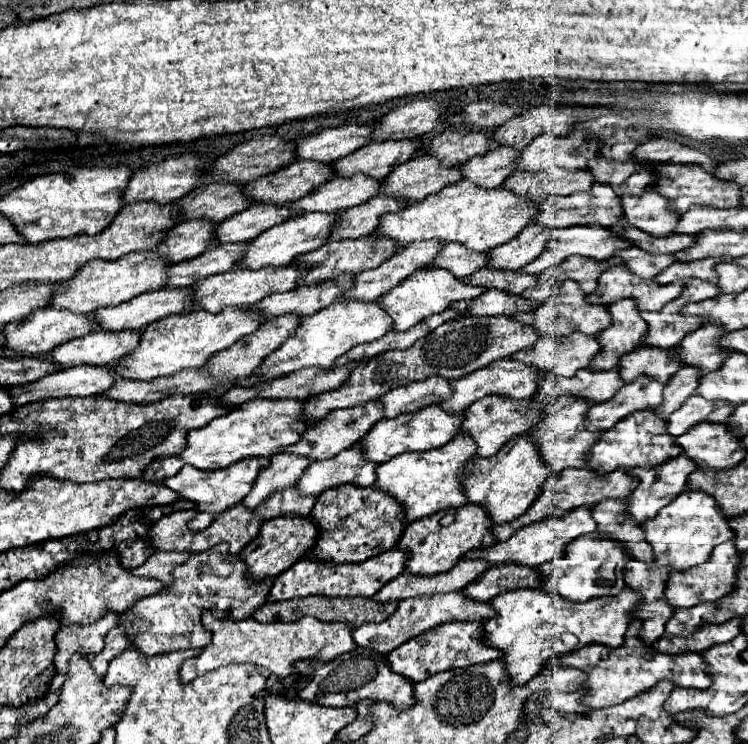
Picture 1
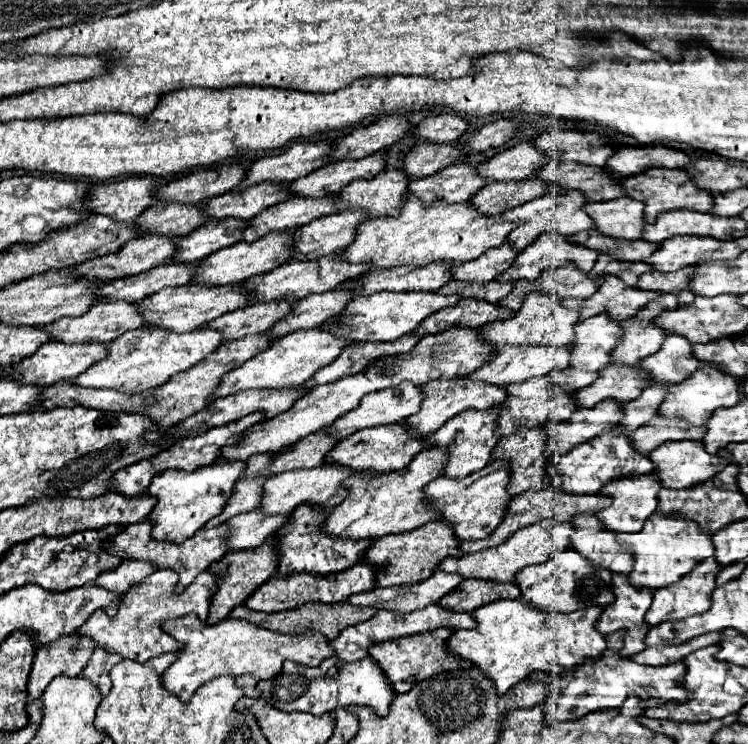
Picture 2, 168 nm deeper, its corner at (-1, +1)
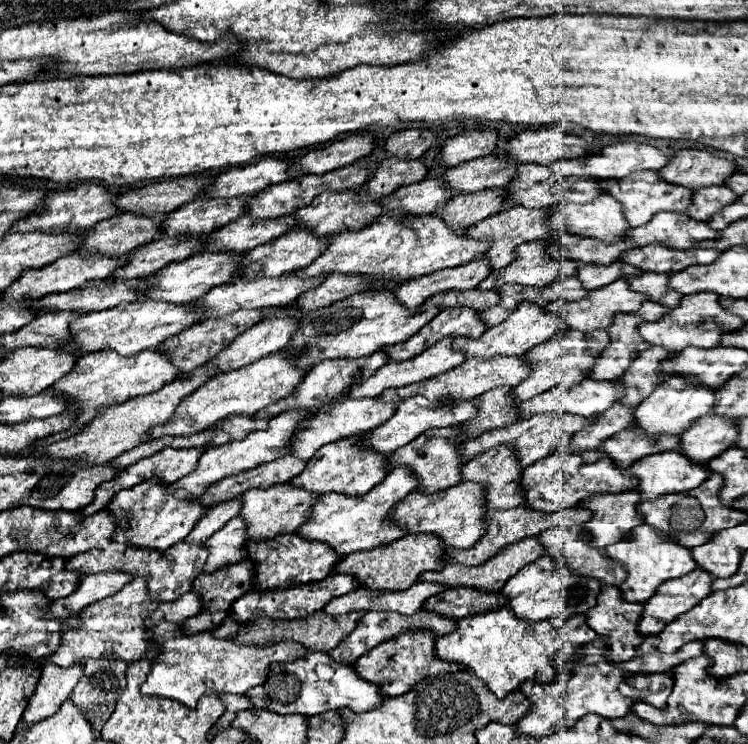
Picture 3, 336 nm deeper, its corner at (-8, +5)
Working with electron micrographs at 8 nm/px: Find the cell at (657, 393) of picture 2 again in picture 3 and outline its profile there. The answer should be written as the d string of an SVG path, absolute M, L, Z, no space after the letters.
M614 403L610 409L596 415L594 423L572 435L570 443L566 445L566 453L582 453L582 451L598 449L602 441L630 427L630 413L634 413L634 409L626 409L624 405Z

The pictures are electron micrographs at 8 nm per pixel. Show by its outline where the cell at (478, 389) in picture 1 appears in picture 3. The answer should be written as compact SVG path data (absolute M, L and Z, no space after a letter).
M410 397L406 401L400 401L396 413L386 423L360 435L360 439L362 439L360 445L364 445L368 451L378 451L384 455L394 453L394 449L400 449L402 445L414 441L418 435L422 435L428 429L460 425L462 421L466 421L470 417L474 417L474 405L470 405L470 401L460 401L454 405L442 405L442 409L434 409L434 405L430 405L430 401L426 401L424 397Z

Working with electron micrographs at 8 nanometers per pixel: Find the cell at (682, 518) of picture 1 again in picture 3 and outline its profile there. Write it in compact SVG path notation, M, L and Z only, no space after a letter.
M638 525L638 529L634 527L626 539L614 545L608 545L604 549L604 555L626 569L628 577L618 589L622 593L622 599L630 603L648 601L656 593L660 583L674 577L682 577L696 569L694 559L690 557L690 549L682 549L680 545L674 545L672 541L664 541L662 537L658 537L658 533L654 533L654 529L646 529L646 525Z

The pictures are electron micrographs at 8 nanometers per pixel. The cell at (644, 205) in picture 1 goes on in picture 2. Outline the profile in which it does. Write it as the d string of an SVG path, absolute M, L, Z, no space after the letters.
M619 197L613 201L601 201L587 205L587 213L595 217L599 233L609 237L641 239L645 229L645 205L631 197Z

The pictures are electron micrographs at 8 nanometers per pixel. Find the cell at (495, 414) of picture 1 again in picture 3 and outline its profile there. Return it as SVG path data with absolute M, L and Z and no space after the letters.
M458 427L430 429L430 431L422 433L420 437L416 437L412 443L390 453L388 463L390 463L390 467L408 467L418 479L416 491L426 493L426 495L438 493L442 489L448 489L448 487L454 487L460 483L458 473L462 469L462 463L458 461L458 449L460 449L462 441L456 443L456 439L458 439Z

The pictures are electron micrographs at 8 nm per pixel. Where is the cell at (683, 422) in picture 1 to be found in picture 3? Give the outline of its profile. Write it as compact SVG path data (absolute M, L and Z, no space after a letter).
M624 429L604 441L598 451L606 453L620 469L628 469L646 455L672 451L674 445L678 445L678 437L654 437L654 441L650 441L648 437L642 437L642 433L634 433L634 429Z

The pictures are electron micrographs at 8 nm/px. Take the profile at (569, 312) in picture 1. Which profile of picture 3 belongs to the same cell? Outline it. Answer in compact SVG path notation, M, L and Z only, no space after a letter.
M518 305L506 321L502 321L496 327L490 327L484 331L482 337L478 339L464 339L464 337L454 337L452 345L456 351L462 351L466 357L478 357L478 359L490 359L496 355L522 355L530 351L532 347L546 343L548 339L554 337L558 331L558 317L550 317L550 313L542 313L542 309L534 309L534 305Z

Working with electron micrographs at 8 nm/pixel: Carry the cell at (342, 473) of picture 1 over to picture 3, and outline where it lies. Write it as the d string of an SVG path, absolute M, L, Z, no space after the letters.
M292 483L274 485L270 489L250 489L250 491L246 491L240 497L240 501L242 501L240 519L246 523L248 539L268 541L268 539L274 539L278 535L294 533L306 521L306 517L310 515L310 505L314 505L316 499L318 499L316 493L310 493L306 489L298 489Z

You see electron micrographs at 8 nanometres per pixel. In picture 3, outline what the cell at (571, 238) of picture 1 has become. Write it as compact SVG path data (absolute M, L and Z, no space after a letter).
M542 241L522 243L514 249L516 259L504 269L492 271L478 289L498 289L506 283L518 283L524 287L546 287L558 275L576 275L576 265L570 261L550 261L546 257L546 245Z

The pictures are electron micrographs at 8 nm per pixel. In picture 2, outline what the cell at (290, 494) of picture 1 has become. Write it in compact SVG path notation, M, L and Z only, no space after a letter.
M259 509L241 513L227 521L231 527L229 549L253 549L263 543L263 539L277 533L277 529L289 519L287 515L265 515L259 519Z

